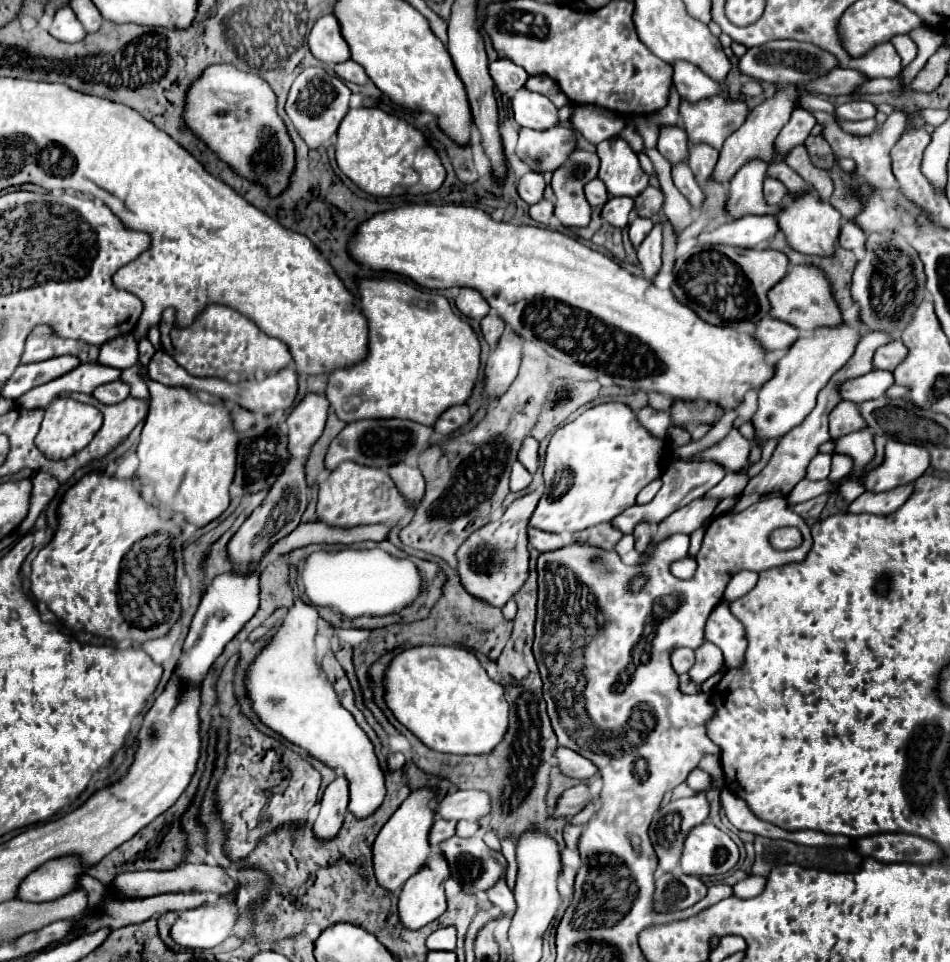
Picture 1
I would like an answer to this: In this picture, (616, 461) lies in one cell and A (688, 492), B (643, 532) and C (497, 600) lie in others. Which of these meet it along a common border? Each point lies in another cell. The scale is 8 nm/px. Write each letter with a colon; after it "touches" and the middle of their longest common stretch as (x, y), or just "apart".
A: touches (622, 511)
B: apart
C: touches (534, 510)

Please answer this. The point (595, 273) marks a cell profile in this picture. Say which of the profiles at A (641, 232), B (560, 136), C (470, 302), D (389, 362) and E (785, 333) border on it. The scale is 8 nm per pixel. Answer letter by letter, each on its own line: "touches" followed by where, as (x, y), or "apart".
A: apart
B: apart
C: touches (480, 294)
D: touches (425, 288)
E: touches (758, 341)

